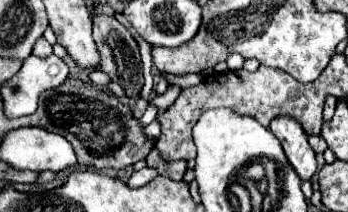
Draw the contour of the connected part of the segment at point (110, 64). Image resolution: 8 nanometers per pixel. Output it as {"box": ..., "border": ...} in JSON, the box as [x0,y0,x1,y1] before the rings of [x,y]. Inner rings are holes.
{"box":[94,16,144,98],"border":[[[94,16],[94,42],[100,54],[100,70],[110,76],[112,82],[120,84],[126,92],[128,98],[138,98],[140,90],[144,86],[144,76],[142,76],[142,58],[140,58],[140,48],[130,30],[120,24],[116,18],[108,16]]]}

